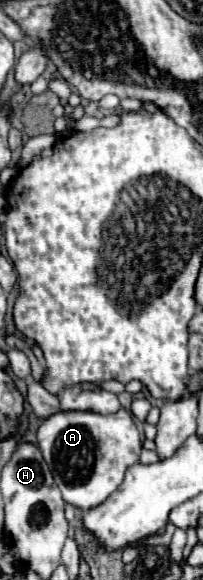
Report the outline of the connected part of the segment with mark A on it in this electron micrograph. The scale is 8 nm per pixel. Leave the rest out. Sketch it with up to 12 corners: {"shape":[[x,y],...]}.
{"shape":[[58,411],[38,447],[64,501],[92,509],[140,459],[132,413]]}

